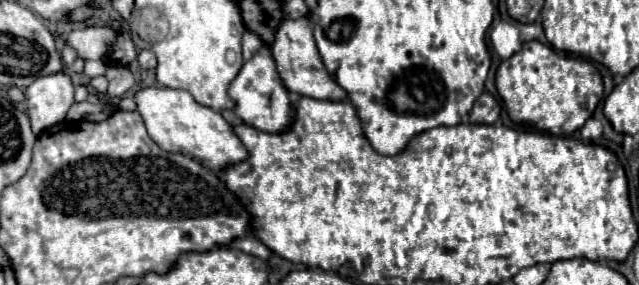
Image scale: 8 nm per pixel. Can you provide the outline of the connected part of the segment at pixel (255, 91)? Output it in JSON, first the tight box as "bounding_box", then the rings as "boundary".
{"bounding_box":[229,46,295,134],"boundary":[[[263,46],[251,60],[247,60],[237,74],[237,78],[229,86],[229,96],[235,100],[235,114],[247,124],[257,130],[269,134],[281,134],[291,128],[295,120],[295,106],[291,102],[289,90],[283,86],[275,60],[267,46]]]}

